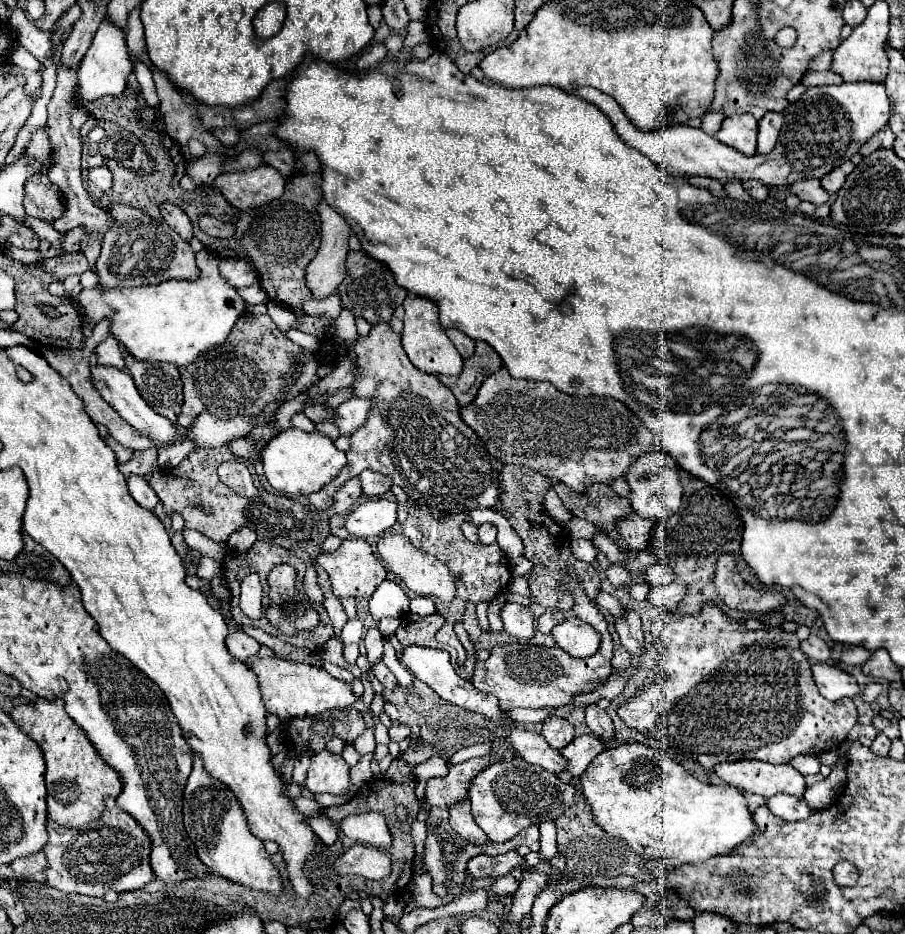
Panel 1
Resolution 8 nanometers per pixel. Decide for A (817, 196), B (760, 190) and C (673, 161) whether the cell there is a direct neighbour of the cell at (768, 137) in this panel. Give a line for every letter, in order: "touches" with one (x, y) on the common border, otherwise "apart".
A: apart
B: apart
C: touches (777, 138)

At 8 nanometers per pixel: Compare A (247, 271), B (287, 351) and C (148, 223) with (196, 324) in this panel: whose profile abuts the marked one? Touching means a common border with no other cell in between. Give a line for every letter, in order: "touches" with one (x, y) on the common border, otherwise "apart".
A: touches (223, 277)
B: touches (214, 346)
C: touches (161, 281)

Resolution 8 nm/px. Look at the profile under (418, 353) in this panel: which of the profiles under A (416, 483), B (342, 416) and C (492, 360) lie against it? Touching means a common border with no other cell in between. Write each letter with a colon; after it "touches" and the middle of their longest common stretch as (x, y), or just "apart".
A: touches (411, 361)
B: apart
C: touches (454, 375)

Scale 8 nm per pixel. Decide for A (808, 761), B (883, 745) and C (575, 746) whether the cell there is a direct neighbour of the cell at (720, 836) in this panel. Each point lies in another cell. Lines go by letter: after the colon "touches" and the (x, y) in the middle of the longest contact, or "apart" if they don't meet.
A: apart
B: apart
C: touches (591, 761)

